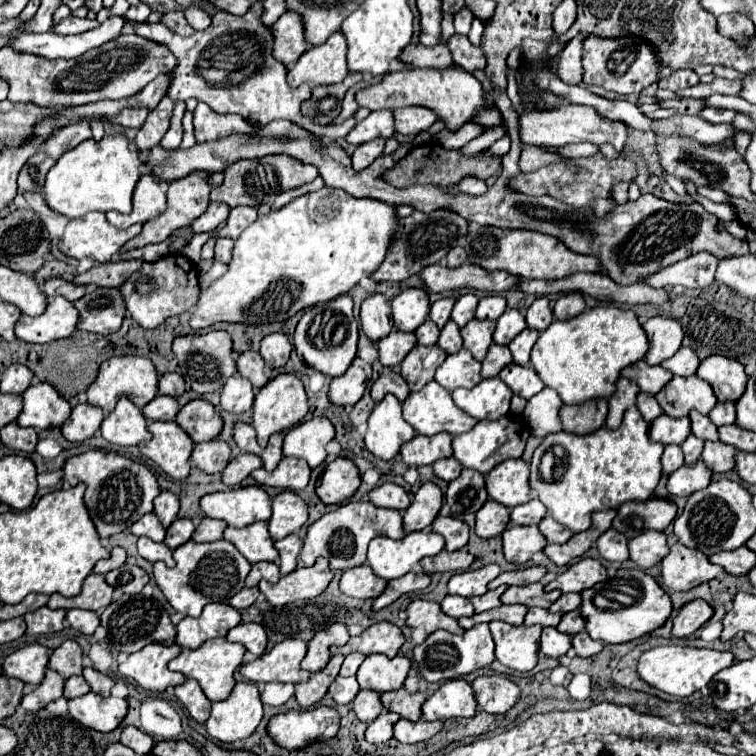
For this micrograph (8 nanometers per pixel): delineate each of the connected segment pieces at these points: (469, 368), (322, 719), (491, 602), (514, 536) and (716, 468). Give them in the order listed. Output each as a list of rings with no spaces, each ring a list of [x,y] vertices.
[[[461,349],[443,361],[435,373],[435,381],[447,391],[457,387],[471,389],[481,381],[481,363],[475,361],[467,349]]]
[[[331,707],[287,711],[271,717],[267,725],[273,741],[285,749],[301,749],[313,741],[329,741],[339,731],[339,713]]]
[[[499,587],[499,589],[495,589],[495,591],[487,591],[487,593],[481,595],[481,597],[473,597],[471,603],[473,603],[473,607],[475,607],[475,613],[489,611],[489,609],[493,609],[493,607],[499,607],[499,605],[501,605],[499,597],[501,597],[501,593],[503,593],[505,589],[507,589],[507,587]]]
[[[537,525],[529,527],[509,527],[503,531],[503,553],[509,563],[525,563],[533,557],[533,553],[543,551],[547,539],[539,533]]]
[[[705,441],[705,449],[701,453],[701,461],[713,473],[725,473],[735,467],[735,447],[721,443],[721,441]]]

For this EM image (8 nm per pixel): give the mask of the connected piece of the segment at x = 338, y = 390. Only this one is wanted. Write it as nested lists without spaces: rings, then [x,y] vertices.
[[[355,357],[351,367],[343,375],[333,377],[333,381],[329,385],[331,403],[341,405],[341,407],[355,405],[361,399],[369,379],[371,379],[371,365],[365,363],[363,359]]]

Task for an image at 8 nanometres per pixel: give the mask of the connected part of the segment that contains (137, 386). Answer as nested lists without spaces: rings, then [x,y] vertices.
[[[123,355],[123,357],[111,357],[101,363],[97,379],[89,385],[87,397],[91,405],[101,407],[103,411],[113,411],[117,399],[129,397],[137,407],[143,407],[157,395],[157,381],[159,375],[155,371],[155,365],[147,357],[137,357],[137,355]]]

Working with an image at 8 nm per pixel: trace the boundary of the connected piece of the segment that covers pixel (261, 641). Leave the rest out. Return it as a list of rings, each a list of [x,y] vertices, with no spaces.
[[[239,623],[237,627],[233,627],[227,633],[227,641],[241,643],[241,645],[245,645],[247,651],[251,651],[253,655],[259,657],[265,651],[267,635],[265,635],[265,629],[257,623]]]

